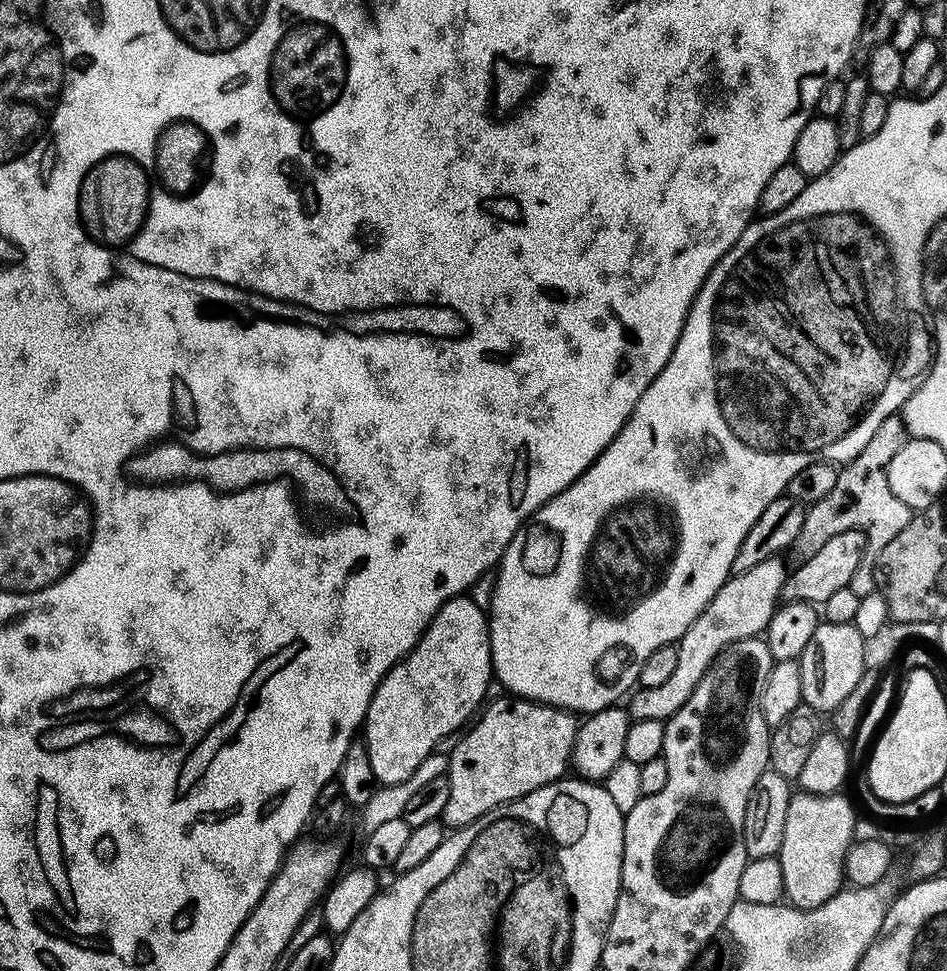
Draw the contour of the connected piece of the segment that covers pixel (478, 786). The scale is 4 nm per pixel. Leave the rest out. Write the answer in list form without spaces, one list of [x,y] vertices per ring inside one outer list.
[[[523,698],[507,699],[496,700],[492,705],[489,703],[479,713],[480,721],[478,716],[475,723],[456,740],[456,748],[450,754],[446,773],[450,782],[450,802],[446,802],[442,817],[443,823],[449,829],[475,824],[481,818],[487,817],[491,808],[528,796],[534,790],[561,779],[567,773],[564,771],[569,771],[572,747],[576,741],[577,717],[567,708],[553,708],[550,704],[538,704],[534,700]]]

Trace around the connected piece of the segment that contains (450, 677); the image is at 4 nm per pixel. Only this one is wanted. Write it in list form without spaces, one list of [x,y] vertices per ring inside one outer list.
[[[468,594],[451,596],[438,614],[434,614],[419,642],[384,675],[374,690],[374,698],[364,716],[362,739],[370,754],[370,766],[374,769],[377,785],[406,782],[406,778],[422,766],[424,759],[437,751],[443,740],[459,733],[473,719],[474,713],[485,703],[488,683],[493,680],[492,647],[485,609],[476,606]]]

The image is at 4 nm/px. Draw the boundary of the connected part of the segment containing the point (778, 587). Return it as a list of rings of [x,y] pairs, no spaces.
[[[780,556],[766,558],[766,562],[758,562],[758,566],[750,566],[750,570],[742,570],[729,576],[727,582],[710,598],[710,602],[694,618],[694,622],[682,634],[676,644],[678,667],[674,675],[658,686],[640,688],[631,693],[632,701],[626,704],[626,711],[633,721],[662,720],[668,721],[678,714],[682,706],[694,694],[698,682],[702,682],[702,674],[710,670],[714,658],[726,646],[739,640],[750,640],[759,637],[765,631],[770,618],[775,614],[784,591],[784,583],[788,580],[789,565]]]

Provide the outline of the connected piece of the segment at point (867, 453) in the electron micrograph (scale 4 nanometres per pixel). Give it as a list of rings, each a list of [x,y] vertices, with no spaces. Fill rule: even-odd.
[[[894,414],[882,420],[882,425],[878,426],[866,446],[837,473],[834,488],[826,498],[820,499],[805,511],[803,528],[790,549],[788,560],[791,565],[814,558],[819,547],[834,534],[858,529],[865,536],[895,536],[909,524],[912,510],[893,494],[888,480],[890,459],[894,458],[907,438],[907,429],[901,415]]]

